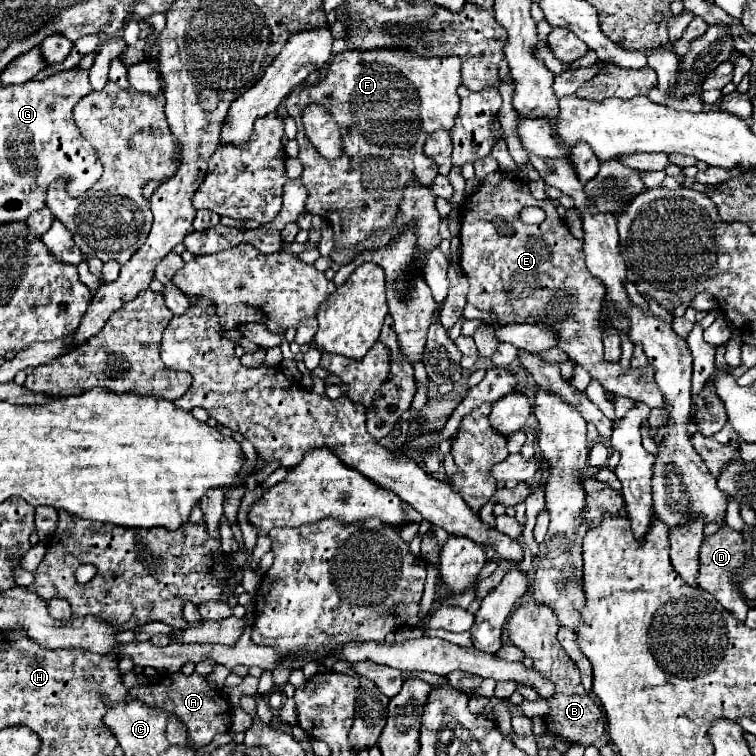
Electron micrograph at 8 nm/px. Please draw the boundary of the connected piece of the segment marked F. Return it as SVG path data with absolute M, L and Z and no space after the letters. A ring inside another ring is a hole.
M345 50L333 56L327 76L317 86L307 86L303 90L293 90L287 96L287 112L297 120L297 142L299 142L299 160L303 162L303 186L307 188L307 204L305 210L309 214L317 214L323 222L333 230L333 244L335 248L351 250L359 242L365 242L369 236L377 232L393 232L395 218L399 214L399 204L403 200L403 192L411 180L425 184L427 188L433 186L437 172L437 164L429 160L423 152L425 140L437 130L453 130L455 118L459 112L459 94L457 88L461 86L461 60L457 56L445 58L429 58L417 56L411 52L401 50ZM309 102L321 104L329 108L329 114L337 120L341 138L345 142L345 152L341 158L327 160L319 156L317 148L305 134L301 122L301 108Z

